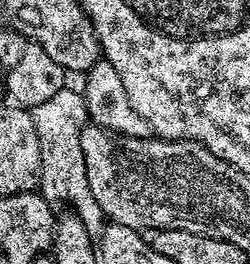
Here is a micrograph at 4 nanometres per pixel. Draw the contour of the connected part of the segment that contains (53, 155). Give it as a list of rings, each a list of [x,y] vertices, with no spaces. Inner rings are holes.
[[[71,86],[61,88],[50,101],[29,110],[35,134],[39,139],[41,176],[39,191],[51,204],[67,202],[72,207],[70,208],[72,213],[95,234],[100,231],[104,216],[88,185],[86,163],[83,162],[81,129],[87,116],[85,99],[78,89],[75,91],[71,88]]]

